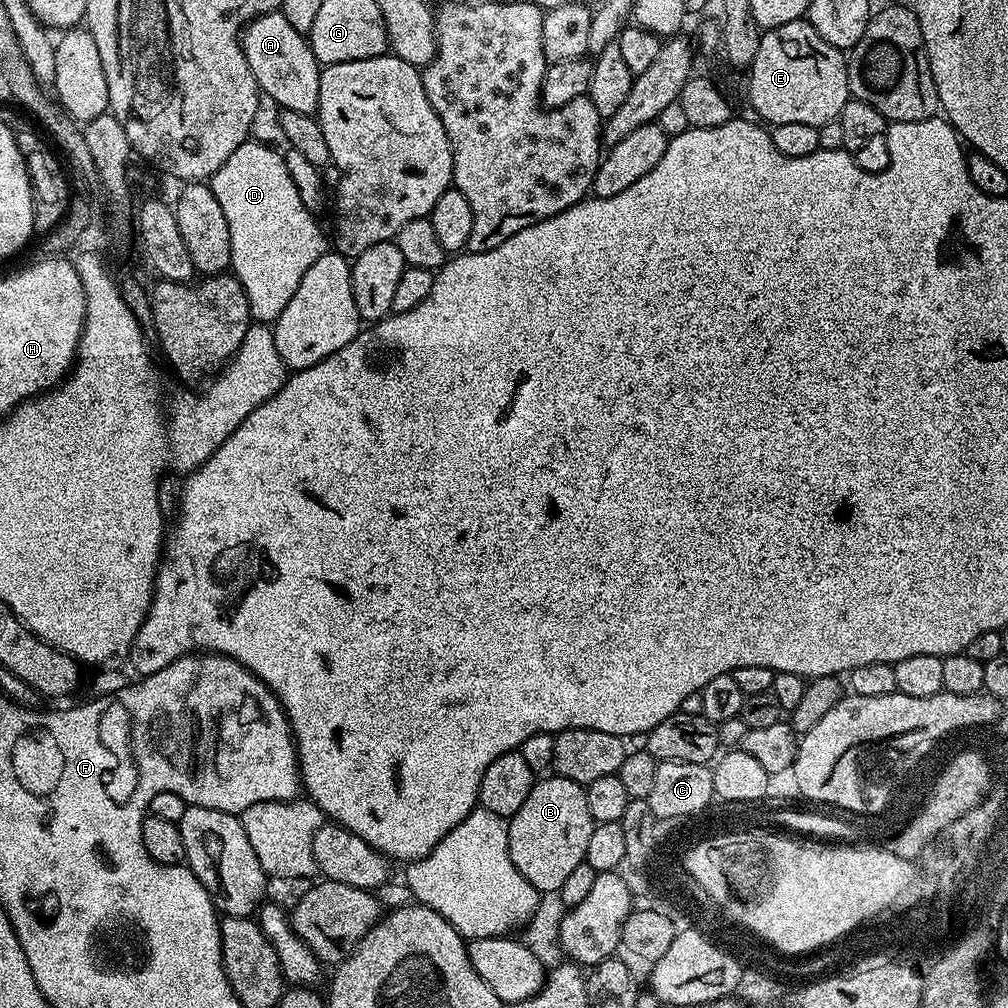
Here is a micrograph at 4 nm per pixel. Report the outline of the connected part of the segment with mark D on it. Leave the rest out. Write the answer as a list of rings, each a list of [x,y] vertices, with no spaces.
[[[255,139],[244,141],[226,162],[210,178],[210,187],[214,198],[218,198],[218,206],[222,206],[222,214],[226,214],[226,226],[230,226],[230,265],[231,275],[242,286],[248,299],[248,315],[253,321],[271,325],[286,308],[286,302],[298,290],[298,282],[302,282],[302,274],[318,262],[330,244],[324,241],[324,232],[318,221],[312,217],[310,209],[304,205],[300,197],[300,188],[294,177],[288,173],[288,164],[272,148],[264,144],[255,144]]]

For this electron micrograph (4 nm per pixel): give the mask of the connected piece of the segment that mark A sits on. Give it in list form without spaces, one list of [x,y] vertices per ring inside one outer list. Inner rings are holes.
[[[267,12],[245,24],[242,43],[246,62],[250,62],[256,84],[267,99],[269,96],[283,110],[294,110],[307,116],[319,109],[322,65],[314,58],[305,33],[294,30],[294,26],[286,22],[283,12]]]

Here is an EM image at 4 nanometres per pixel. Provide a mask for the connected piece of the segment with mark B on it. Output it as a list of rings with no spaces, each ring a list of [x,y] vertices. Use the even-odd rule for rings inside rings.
[[[555,774],[545,775],[533,783],[530,794],[526,794],[526,802],[518,806],[518,810],[508,820],[508,845],[510,846],[510,858],[514,866],[534,886],[541,894],[559,893],[562,882],[566,882],[566,877],[584,863],[586,845],[590,843],[590,834],[594,827],[594,821],[590,814],[590,806],[586,806],[586,794],[584,788],[575,784],[570,778]]]

